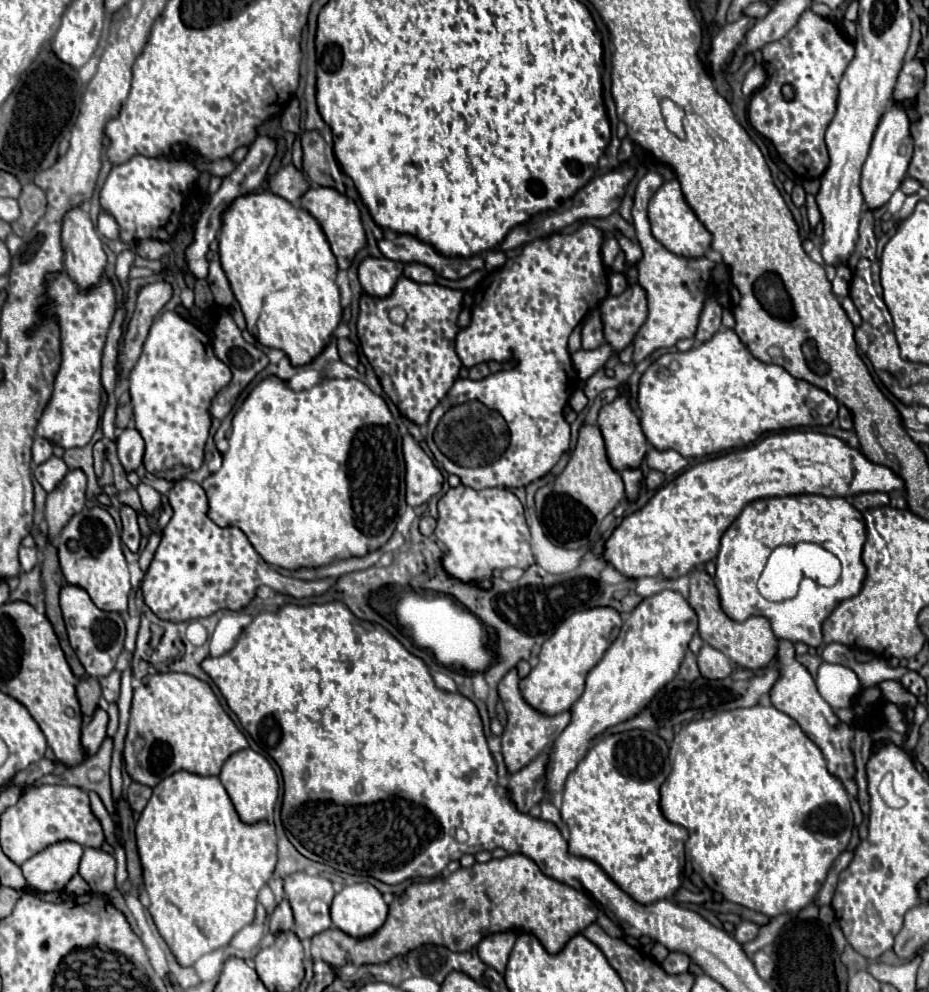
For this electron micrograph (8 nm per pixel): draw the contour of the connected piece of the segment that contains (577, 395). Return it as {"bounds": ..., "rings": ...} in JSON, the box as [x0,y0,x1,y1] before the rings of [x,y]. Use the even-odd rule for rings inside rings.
{"bounds":[568,389,588,413],"rings":[[[577,389],[572,393],[568,403],[572,410],[579,413],[587,406],[588,398],[582,389]]]}

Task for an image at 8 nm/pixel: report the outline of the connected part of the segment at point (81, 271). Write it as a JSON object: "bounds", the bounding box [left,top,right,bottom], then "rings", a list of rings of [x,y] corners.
{"bounds":[63,208,107,292],"rings":[[[73,208],[65,216],[63,250],[65,272],[79,286],[81,292],[87,292],[101,282],[107,258],[99,234],[81,208]]]}

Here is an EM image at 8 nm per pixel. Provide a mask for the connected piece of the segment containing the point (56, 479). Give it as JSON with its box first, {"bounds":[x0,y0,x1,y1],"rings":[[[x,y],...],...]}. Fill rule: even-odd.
{"bounds":[33,456,69,492],"rings":[[[51,456],[47,462],[43,462],[43,464],[33,468],[33,476],[43,486],[45,492],[51,492],[63,480],[63,476],[67,472],[69,472],[67,464],[61,458],[57,458],[57,456]]]}

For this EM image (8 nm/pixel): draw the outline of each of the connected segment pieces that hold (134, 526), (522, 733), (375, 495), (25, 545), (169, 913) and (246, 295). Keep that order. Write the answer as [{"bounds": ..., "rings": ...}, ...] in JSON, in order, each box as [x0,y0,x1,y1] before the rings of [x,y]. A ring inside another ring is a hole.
[{"bounds":[121,506,141,552],"rings":[[[121,506],[121,520],[123,520],[121,540],[129,546],[131,552],[137,552],[139,550],[139,540],[141,540],[141,532],[139,532],[139,524],[137,524],[137,514],[129,506]]]},{"bounds":[499,668,571,774],"rings":[[[511,668],[503,676],[503,680],[499,682],[499,698],[501,698],[501,702],[503,702],[505,710],[507,710],[507,716],[509,716],[509,728],[505,726],[503,736],[501,736],[501,754],[503,754],[503,762],[505,762],[505,768],[507,768],[509,774],[519,772],[523,766],[527,766],[539,754],[543,754],[549,748],[549,744],[563,732],[563,728],[571,720],[571,714],[569,712],[561,712],[557,716],[547,716],[547,714],[541,714],[541,712],[533,710],[523,700],[517,684],[519,684],[517,668]]]},{"bounds":[203,376,405,570],"rings":[[[267,376],[263,378],[251,394],[245,398],[241,408],[235,412],[233,422],[231,422],[231,436],[229,448],[223,454],[223,466],[219,472],[211,474],[209,478],[203,480],[203,490],[209,500],[209,518],[219,524],[219,526],[237,526],[245,532],[253,548],[267,560],[271,566],[281,566],[287,570],[297,570],[301,566],[325,566],[329,562],[351,558],[351,556],[365,556],[367,552],[377,550],[383,546],[391,534],[395,532],[395,524],[401,518],[401,512],[405,512],[405,462],[403,462],[403,452],[401,452],[401,434],[397,428],[395,418],[391,416],[387,402],[377,396],[375,392],[369,390],[367,384],[355,378],[331,378],[323,380],[321,384],[309,388],[309,390],[291,390],[289,384],[277,376]]]},{"bounds":[19,536,38,572],"rings":[[[27,536],[27,538],[21,542],[19,562],[21,562],[21,572],[29,572],[29,570],[38,563],[38,551],[33,536]]]},{"bounds":[135,770,277,966],"rings":[[[181,770],[161,780],[137,820],[135,836],[149,896],[149,912],[181,966],[193,966],[203,954],[227,946],[243,926],[253,924],[257,892],[269,882],[277,864],[275,828],[273,822],[241,822],[217,776],[199,776]]]},{"bounds":[217,190,341,366],"rings":[[[269,190],[249,192],[235,198],[225,208],[217,240],[221,268],[245,314],[247,330],[257,338],[259,344],[283,350],[293,366],[307,364],[311,358],[315,358],[341,322],[337,262],[319,222],[305,208],[293,206]]]}]

